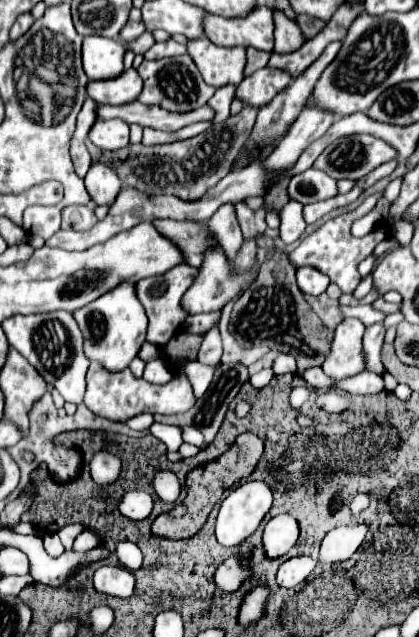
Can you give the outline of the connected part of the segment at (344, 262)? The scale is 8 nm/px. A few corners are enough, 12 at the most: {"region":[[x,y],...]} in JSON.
{"region":[[382,193],[318,227],[290,253],[316,265],[352,293],[360,261],[388,239],[388,223],[354,239],[352,221],[370,213]]}

